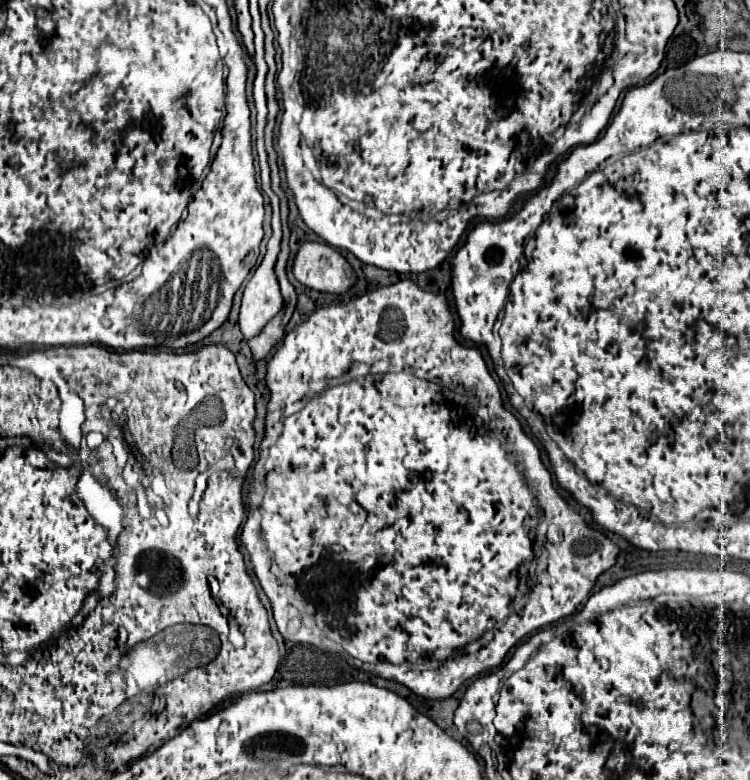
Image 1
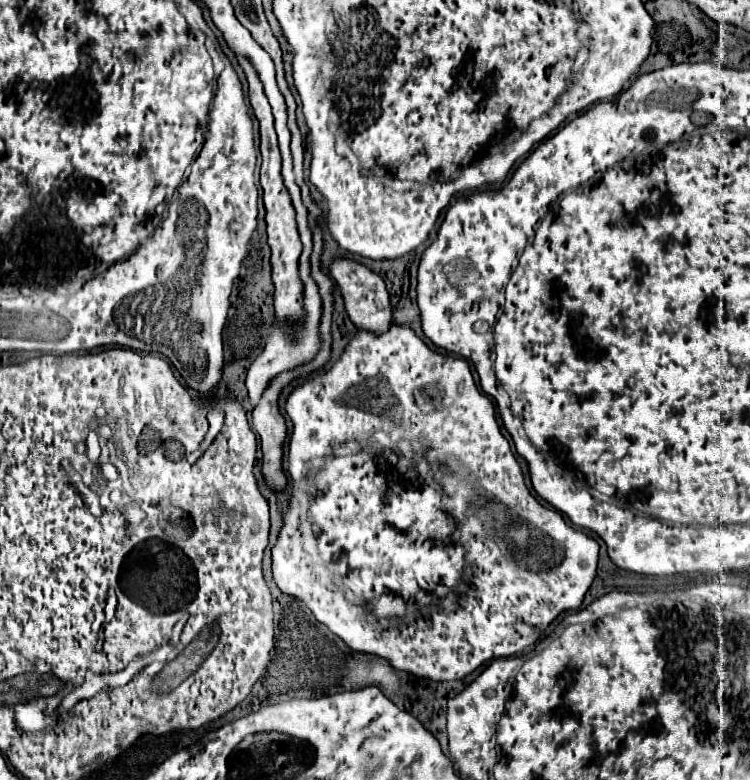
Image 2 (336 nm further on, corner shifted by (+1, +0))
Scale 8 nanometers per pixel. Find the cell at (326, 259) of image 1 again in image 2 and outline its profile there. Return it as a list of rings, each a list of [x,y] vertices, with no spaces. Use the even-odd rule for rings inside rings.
[[[333,259],[329,265],[329,275],[335,279],[335,283],[341,291],[343,303],[345,303],[345,311],[357,329],[367,329],[367,331],[379,333],[379,331],[387,331],[387,327],[391,327],[389,293],[385,289],[383,279],[377,273],[373,273],[371,269],[367,269],[365,265],[353,261],[353,259]]]

